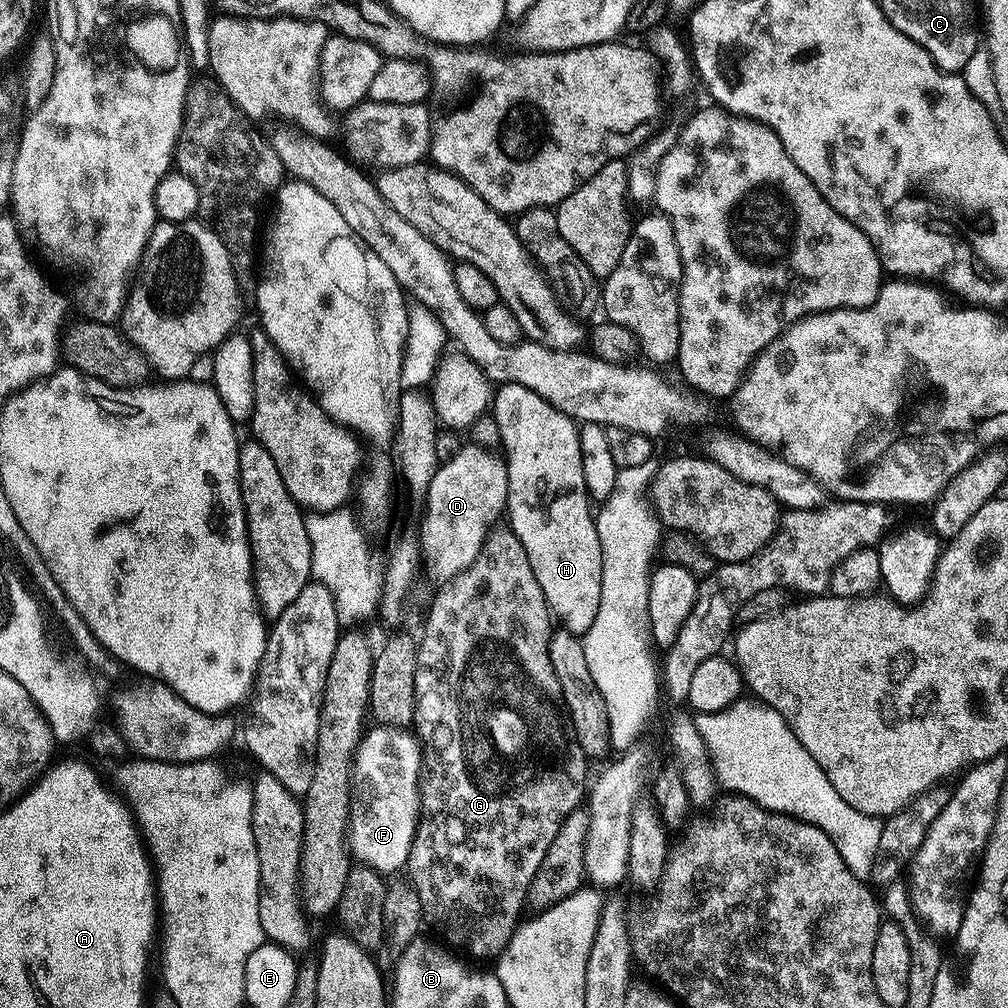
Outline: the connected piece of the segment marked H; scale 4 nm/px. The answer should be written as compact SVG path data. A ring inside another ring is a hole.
M502 384L495 389L490 412L498 422L500 444L508 451L507 523L522 542L526 558L530 558L530 570L534 570L534 578L538 578L538 586L542 586L548 611L563 631L583 637L590 626L594 626L594 614L598 614L598 602L602 598L602 550L594 508L588 505L590 497L588 487L584 485L577 421L550 406L550 402L534 394L534 390L526 390L526 386L517 384Z

